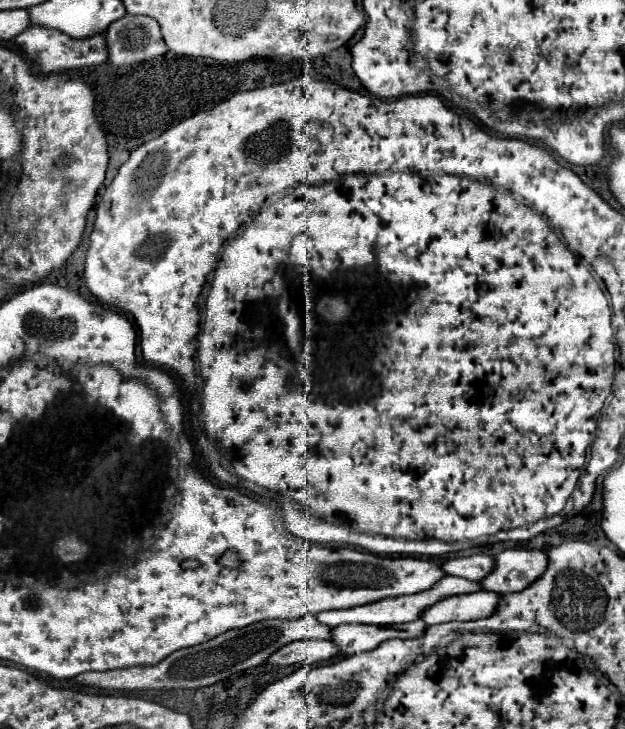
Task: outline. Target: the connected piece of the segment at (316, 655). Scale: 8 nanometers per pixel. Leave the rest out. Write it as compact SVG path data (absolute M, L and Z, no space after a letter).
M298 640L280 648L268 662L278 666L290 664L314 664L334 658L340 648L332 640Z

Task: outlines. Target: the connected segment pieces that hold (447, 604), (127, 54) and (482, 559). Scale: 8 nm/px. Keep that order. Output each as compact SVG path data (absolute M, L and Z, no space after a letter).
M472 592L472 594L460 594L450 596L440 602L436 602L432 608L424 612L426 624L442 624L442 622L468 622L468 620L480 620L492 616L496 604L500 602L500 594L496 592Z
M130 16L116 20L108 30L108 60L114 66L126 66L162 56L168 52L160 26L148 16Z
M476 554L476 556L468 556L468 558L452 558L452 560L444 562L442 568L450 576L460 576L460 578L480 582L480 580L484 580L484 576L488 576L488 572L492 572L492 568L496 568L496 564L494 564L492 556Z

